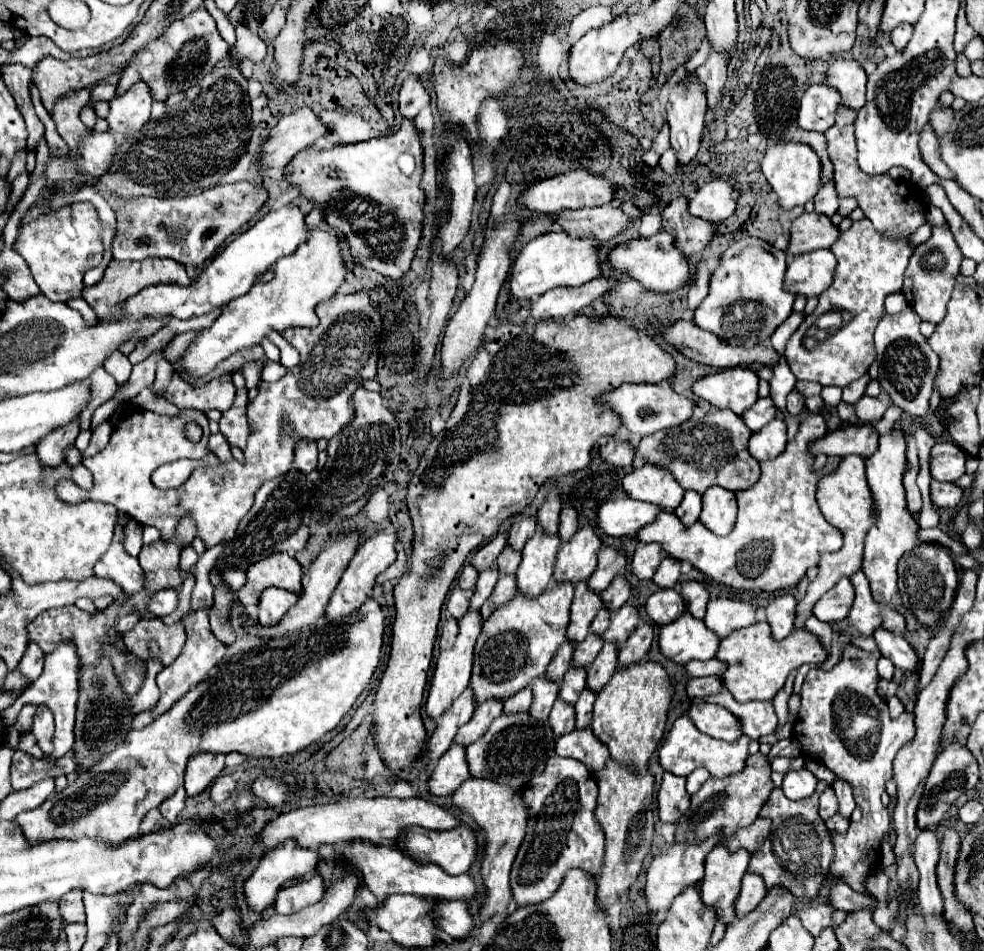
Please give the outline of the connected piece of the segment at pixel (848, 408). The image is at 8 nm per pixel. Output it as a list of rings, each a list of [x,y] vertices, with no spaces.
[[[840,403],[838,407],[836,407],[836,411],[838,411],[838,415],[840,415],[840,419],[842,421],[850,421],[850,423],[858,423],[858,419],[854,417],[854,405],[850,405],[850,403]]]

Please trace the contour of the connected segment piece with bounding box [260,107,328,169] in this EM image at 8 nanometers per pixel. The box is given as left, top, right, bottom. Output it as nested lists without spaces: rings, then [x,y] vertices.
[[[300,107],[282,117],[270,131],[270,137],[262,145],[262,169],[286,167],[296,153],[314,145],[314,141],[326,135],[326,125],[308,107]]]

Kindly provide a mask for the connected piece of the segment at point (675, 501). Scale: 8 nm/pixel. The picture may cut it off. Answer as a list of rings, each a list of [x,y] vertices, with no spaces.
[[[644,463],[624,477],[624,491],[638,501],[656,503],[662,509],[676,509],[684,497],[684,489],[664,467]]]

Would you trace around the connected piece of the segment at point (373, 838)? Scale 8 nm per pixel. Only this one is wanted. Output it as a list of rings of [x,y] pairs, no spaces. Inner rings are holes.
[[[354,797],[354,799],[340,799],[330,805],[314,805],[314,807],[302,807],[302,809],[292,809],[288,813],[280,813],[264,827],[260,839],[266,849],[274,849],[274,845],[280,845],[290,837],[294,837],[304,847],[318,847],[322,843],[340,845],[344,841],[354,841],[354,839],[382,843],[386,839],[398,837],[406,827],[412,825],[420,825],[426,829],[452,829],[460,825],[460,817],[450,813],[446,807],[426,801],[422,797],[406,797],[406,799]]]

